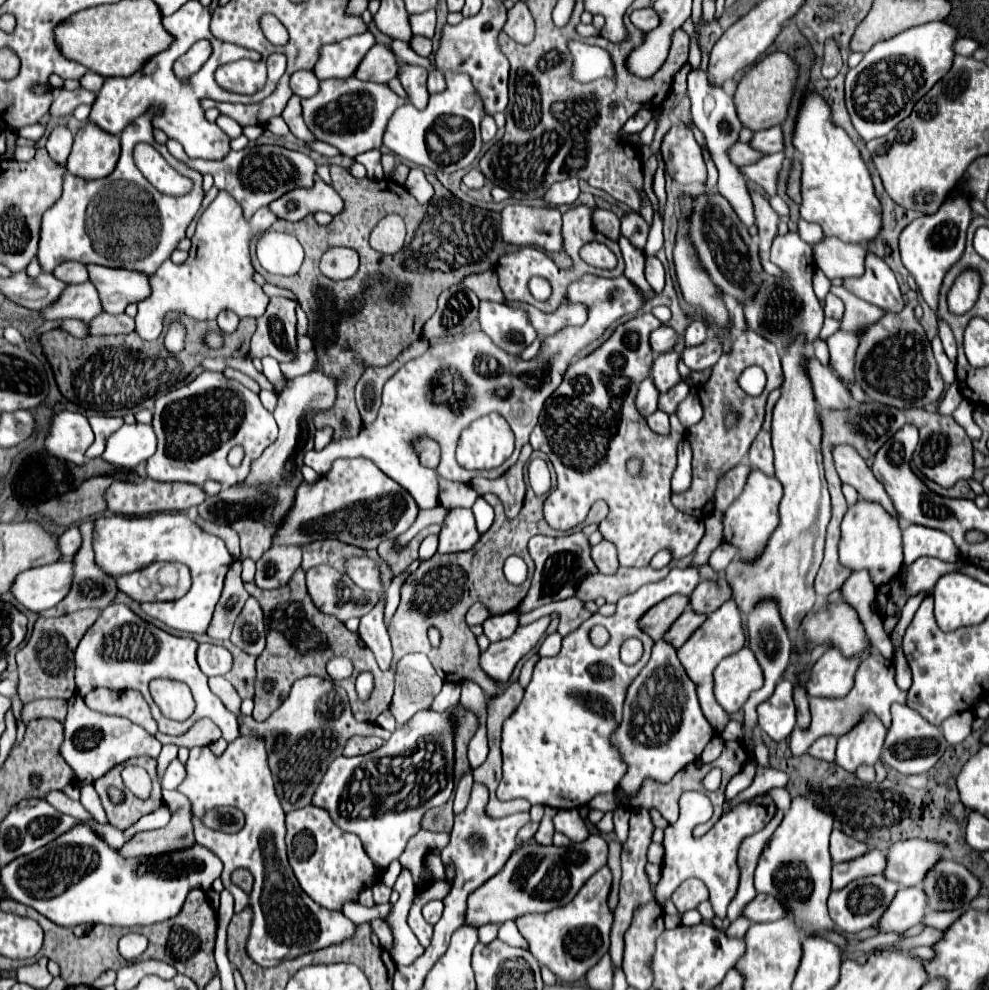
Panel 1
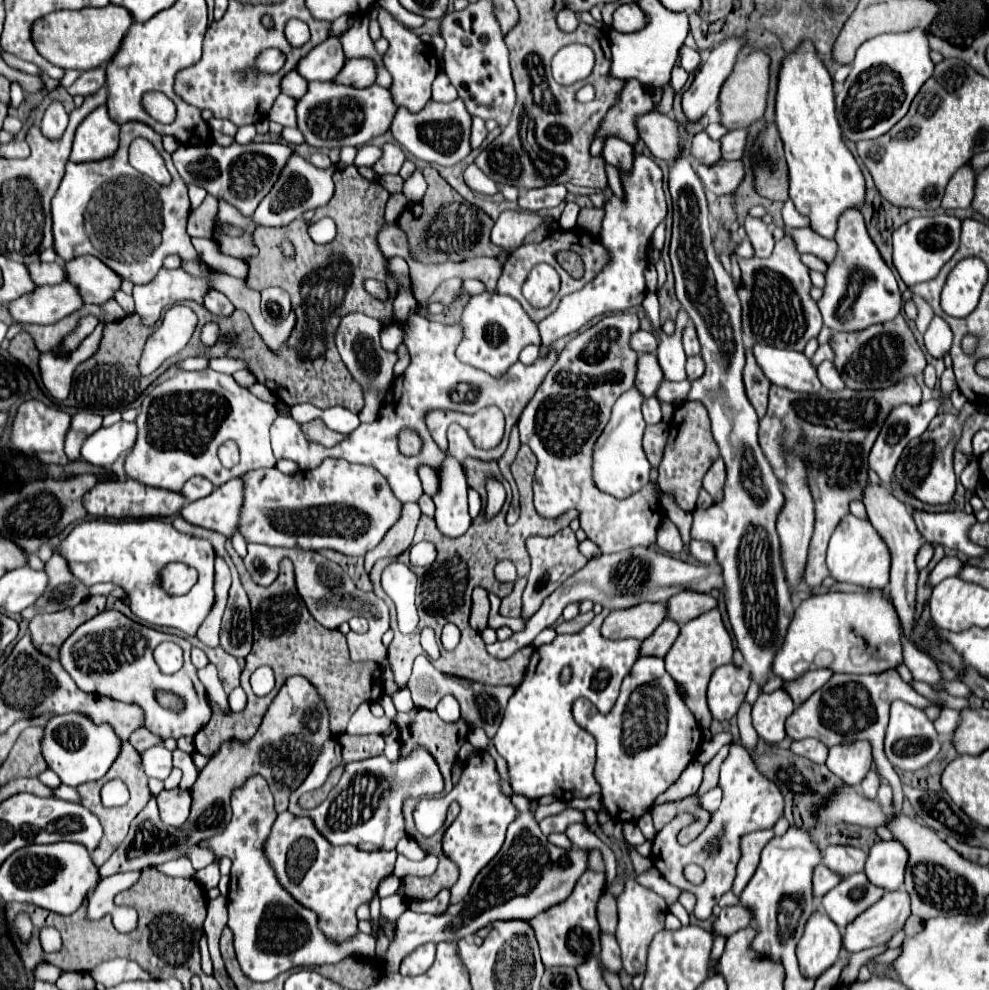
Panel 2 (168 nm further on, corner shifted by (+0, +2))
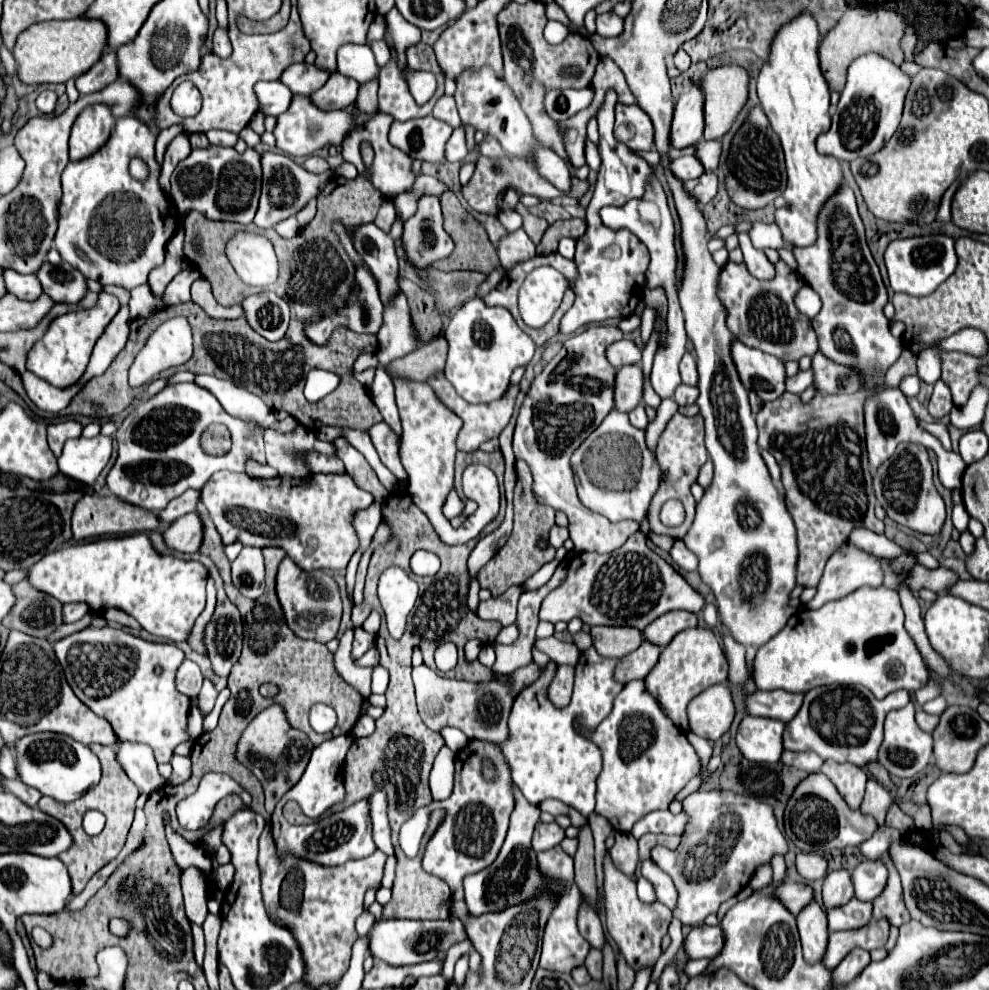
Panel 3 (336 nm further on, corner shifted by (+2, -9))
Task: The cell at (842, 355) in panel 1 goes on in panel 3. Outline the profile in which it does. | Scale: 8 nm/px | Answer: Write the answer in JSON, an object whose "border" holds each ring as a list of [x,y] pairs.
{"border":[[[810,368],[810,370],[804,370],[804,372],[798,372],[796,376],[788,378],[788,392],[800,394],[800,392],[804,392],[812,382],[814,382],[814,372],[812,372],[812,368]]]}

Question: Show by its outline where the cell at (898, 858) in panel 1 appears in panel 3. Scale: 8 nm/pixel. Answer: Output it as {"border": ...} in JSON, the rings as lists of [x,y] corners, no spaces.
{"border":[[[864,860],[852,872],[854,896],[860,900],[876,900],[888,882],[888,868],[880,860]]]}

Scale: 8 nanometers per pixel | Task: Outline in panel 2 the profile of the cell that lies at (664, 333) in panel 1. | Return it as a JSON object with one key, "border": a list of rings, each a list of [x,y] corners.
{"border":[[[638,331],[634,333],[634,337],[630,339],[630,345],[632,349],[640,355],[640,353],[654,353],[656,347],[658,347],[658,339],[654,333],[648,333],[648,331]]]}

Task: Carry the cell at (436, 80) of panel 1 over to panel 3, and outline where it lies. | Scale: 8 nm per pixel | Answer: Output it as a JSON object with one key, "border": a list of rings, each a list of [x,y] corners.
{"border":[[[444,94],[438,98],[436,106],[434,106],[434,112],[432,112],[438,120],[444,120],[448,122],[452,128],[458,128],[460,126],[460,116],[456,112],[456,104],[454,104],[454,98]]]}

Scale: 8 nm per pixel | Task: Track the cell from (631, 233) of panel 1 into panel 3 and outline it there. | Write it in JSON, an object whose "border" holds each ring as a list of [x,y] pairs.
{"border":[[[586,140],[586,164],[588,164],[594,172],[600,170],[600,156],[598,156],[596,146],[594,146],[590,140]]]}

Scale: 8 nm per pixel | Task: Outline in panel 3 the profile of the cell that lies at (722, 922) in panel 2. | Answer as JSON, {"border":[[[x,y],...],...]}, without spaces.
{"border":[[[700,924],[690,930],[684,940],[688,958],[716,958],[724,948],[724,932],[720,926]]]}

